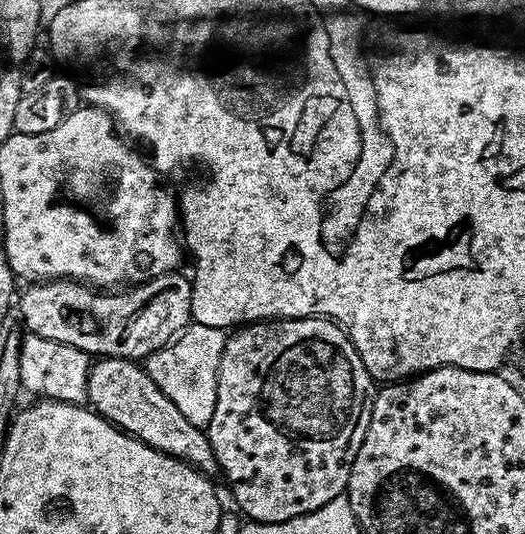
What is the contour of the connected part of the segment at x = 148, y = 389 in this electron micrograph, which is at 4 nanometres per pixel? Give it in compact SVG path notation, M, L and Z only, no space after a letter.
M129 358L97 359L89 367L87 394L89 405L124 433L163 454L182 459L202 474L212 476L219 471L207 433L190 423L137 361Z

